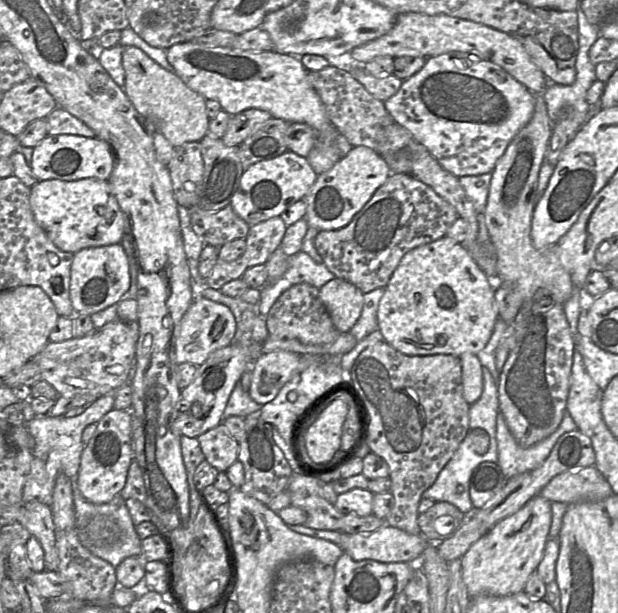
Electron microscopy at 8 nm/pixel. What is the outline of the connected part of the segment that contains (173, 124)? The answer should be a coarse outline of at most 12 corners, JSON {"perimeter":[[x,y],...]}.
{"perimeter":[[135,46],[122,88],[175,148],[209,131],[206,99]]}

